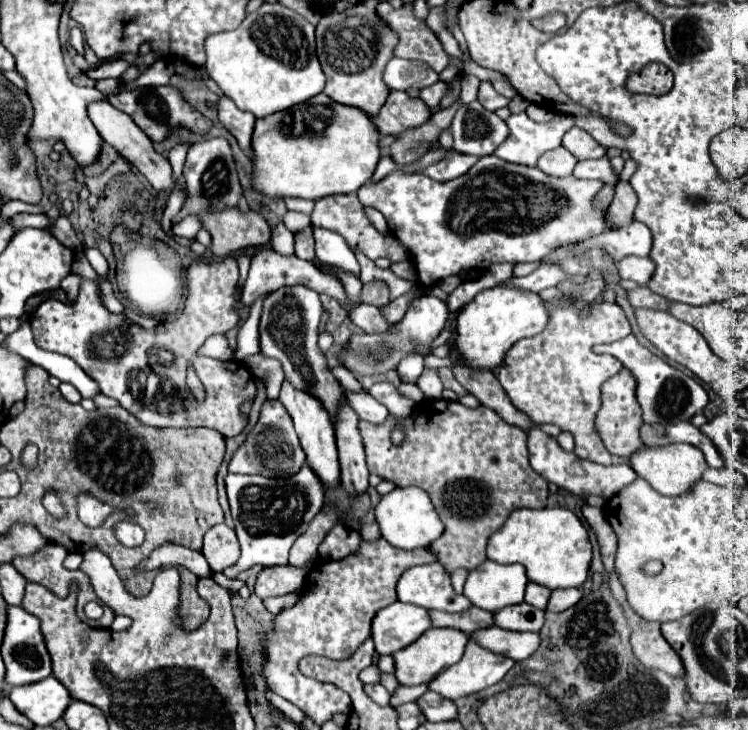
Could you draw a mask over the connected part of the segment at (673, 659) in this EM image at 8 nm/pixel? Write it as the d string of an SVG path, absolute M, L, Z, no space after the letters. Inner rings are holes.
M630 605L624 607L630 627L632 627L632 649L638 659L642 659L644 665L652 669L662 669L666 673L672 673L676 677L684 677L684 665L676 651L668 645L668 641L660 633L660 623L646 621L638 617Z

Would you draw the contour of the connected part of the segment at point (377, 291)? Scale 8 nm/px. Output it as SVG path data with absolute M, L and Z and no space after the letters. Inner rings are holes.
M378 281L366 283L362 289L362 301L370 303L370 305L378 305L378 307L390 303L390 295L386 293L386 285L382 285Z

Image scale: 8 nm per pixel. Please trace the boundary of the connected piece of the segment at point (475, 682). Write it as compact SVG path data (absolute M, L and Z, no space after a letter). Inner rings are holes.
M470 639L466 649L464 649L462 659L456 665L452 665L450 669L442 671L434 681L430 681L430 689L434 689L436 693L442 693L442 697L454 701L458 697L466 697L466 695L478 693L490 685L496 685L498 681L504 679L504 675L512 669L512 665L514 665L512 659L498 655L498 653L492 653L492 651L484 649L482 645L478 645L474 639Z

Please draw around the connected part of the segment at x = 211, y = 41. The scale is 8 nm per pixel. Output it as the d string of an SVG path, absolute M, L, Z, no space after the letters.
M264 3L238 29L206 39L206 71L238 109L262 119L318 95L326 77L316 57L314 25L280 3Z

